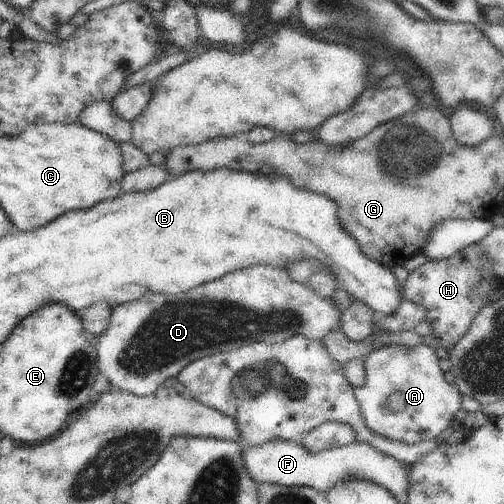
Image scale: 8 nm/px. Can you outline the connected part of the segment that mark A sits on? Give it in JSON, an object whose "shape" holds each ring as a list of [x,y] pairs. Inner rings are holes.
{"shape":[[[392,343],[370,352],[365,359],[366,380],[362,386],[354,389],[362,416],[370,430],[391,439],[415,443],[435,440],[452,424],[457,410],[461,407],[461,394],[455,384],[450,384],[444,379],[445,372],[440,369],[440,356],[439,351],[430,345],[410,348]]]}

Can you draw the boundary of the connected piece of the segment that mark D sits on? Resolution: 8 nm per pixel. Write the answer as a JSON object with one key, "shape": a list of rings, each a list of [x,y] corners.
{"shape":[[[256,265],[245,269],[244,271],[234,271],[223,276],[220,280],[203,284],[194,288],[194,290],[188,290],[188,292],[178,293],[175,295],[168,295],[164,293],[150,294],[146,293],[142,298],[133,300],[119,307],[113,308],[110,315],[110,324],[108,328],[101,334],[98,335],[94,344],[98,350],[98,357],[100,359],[98,363],[99,374],[102,375],[106,380],[109,380],[109,384],[113,390],[128,391],[138,396],[149,395],[154,392],[160,385],[170,378],[177,378],[179,372],[188,366],[188,364],[218,353],[228,353],[230,351],[238,350],[246,345],[252,343],[268,343],[269,345],[275,345],[283,343],[288,340],[289,337],[294,335],[304,335],[306,338],[321,340],[322,337],[329,335],[332,331],[337,331],[341,325],[341,314],[343,310],[336,310],[331,302],[331,297],[324,299],[317,291],[314,291],[310,286],[308,280],[303,284],[299,284],[289,279],[288,270],[275,269],[274,267],[263,267]]]}

